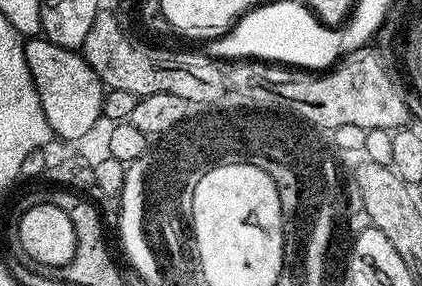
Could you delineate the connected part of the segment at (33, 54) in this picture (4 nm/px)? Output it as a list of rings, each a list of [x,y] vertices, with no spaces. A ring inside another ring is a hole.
[[[44,37],[24,40],[27,69],[39,93],[39,105],[47,117],[47,125],[54,136],[61,139],[81,139],[102,118],[106,88],[94,73],[84,54],[68,47],[60,47]]]

